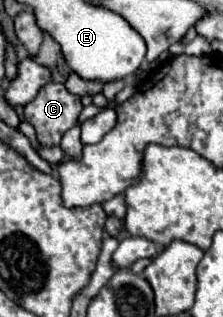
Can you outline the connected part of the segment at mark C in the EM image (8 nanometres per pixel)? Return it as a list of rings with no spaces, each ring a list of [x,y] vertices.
[[[46,83],[38,95],[24,105],[24,121],[36,129],[42,147],[60,145],[62,135],[76,125],[82,111],[78,95],[66,91],[62,83]]]

